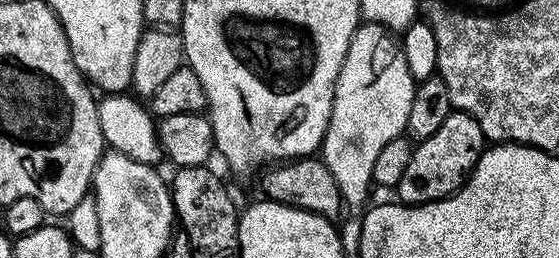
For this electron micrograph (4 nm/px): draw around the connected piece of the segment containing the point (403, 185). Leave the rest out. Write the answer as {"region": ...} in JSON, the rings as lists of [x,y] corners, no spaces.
{"region":[[[451,113],[432,136],[414,145],[413,155],[395,188],[395,194],[407,206],[422,206],[424,202],[438,202],[456,194],[465,185],[486,149],[487,139],[483,128],[479,128],[479,120],[470,114]]]}

